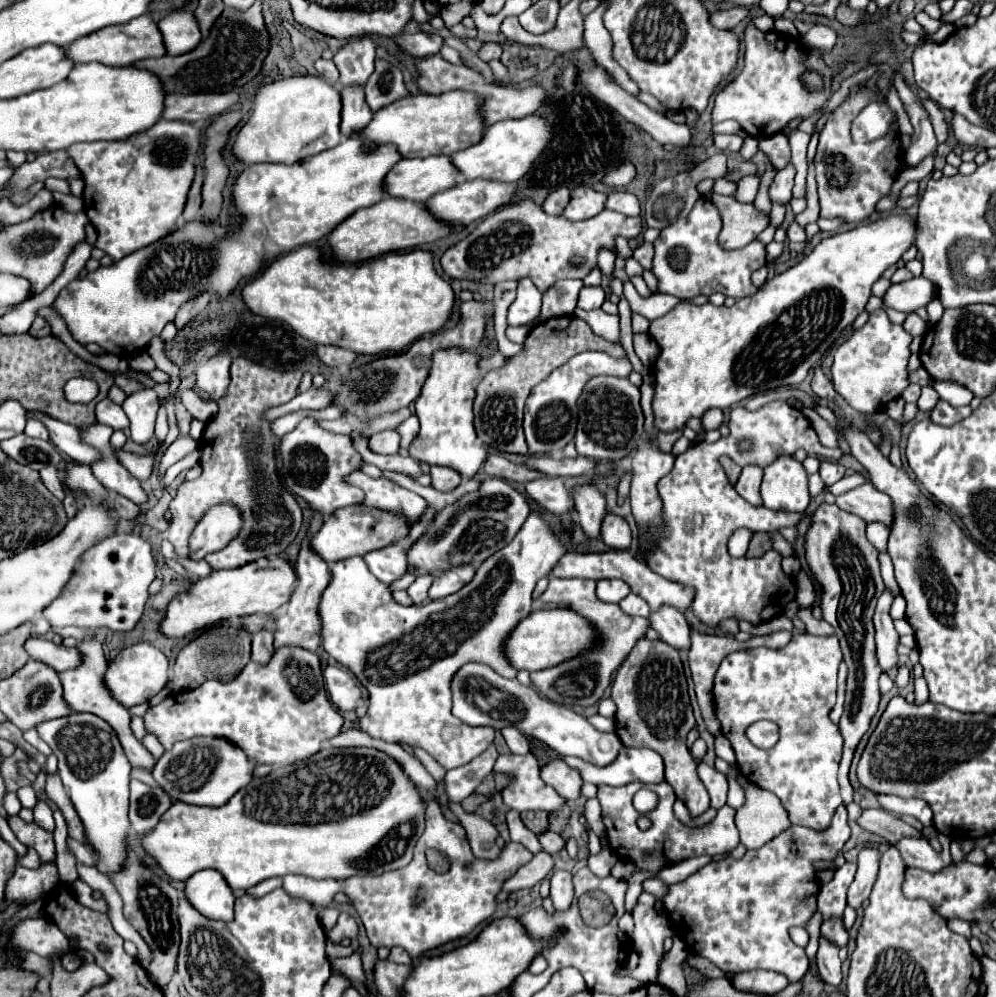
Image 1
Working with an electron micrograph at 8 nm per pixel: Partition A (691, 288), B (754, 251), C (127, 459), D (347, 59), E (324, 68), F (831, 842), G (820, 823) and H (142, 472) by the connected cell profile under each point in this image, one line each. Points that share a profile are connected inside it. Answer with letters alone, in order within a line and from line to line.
A B
C H
D
E
F
G

